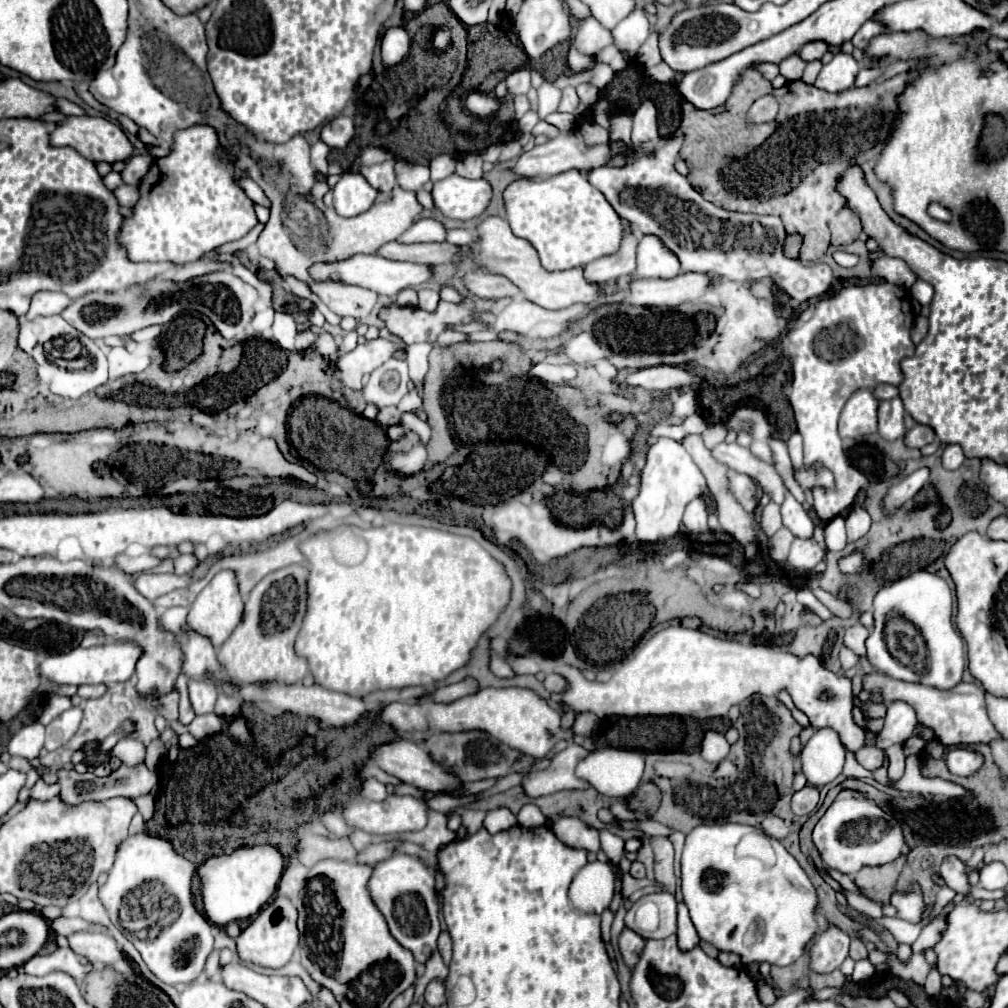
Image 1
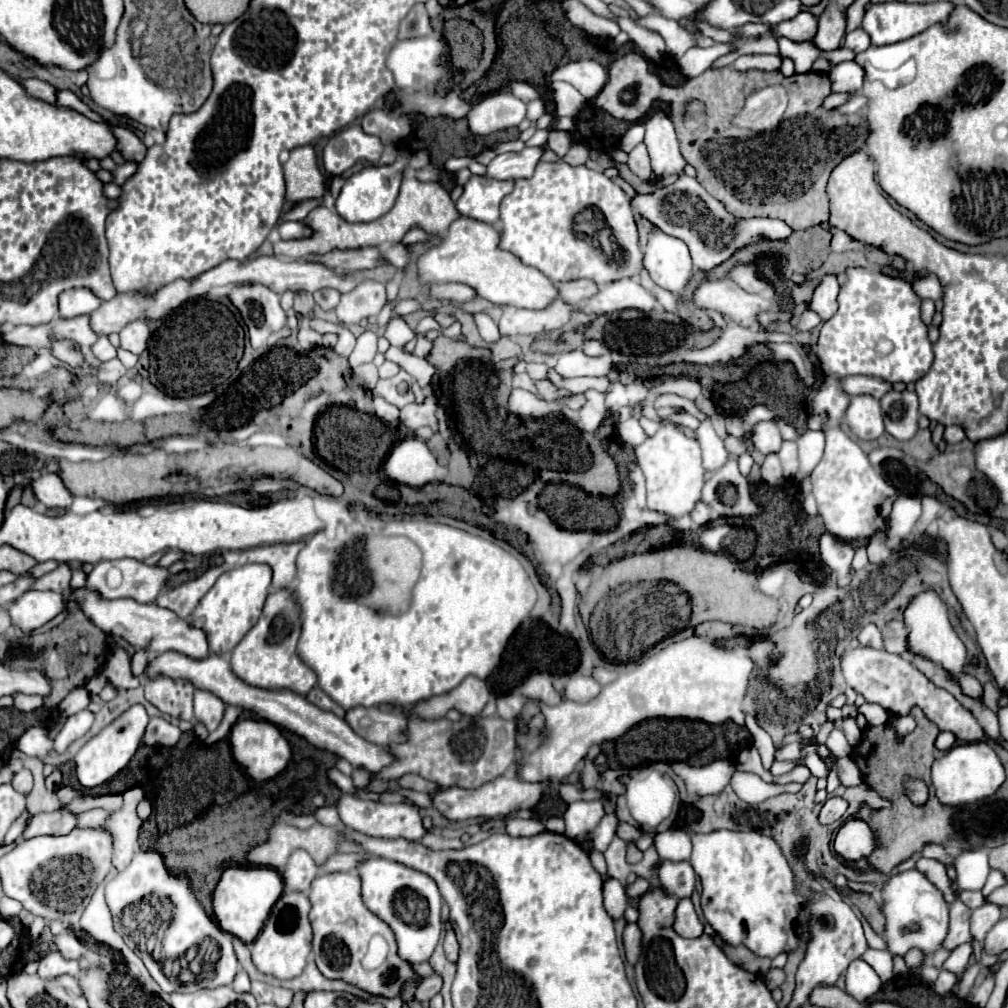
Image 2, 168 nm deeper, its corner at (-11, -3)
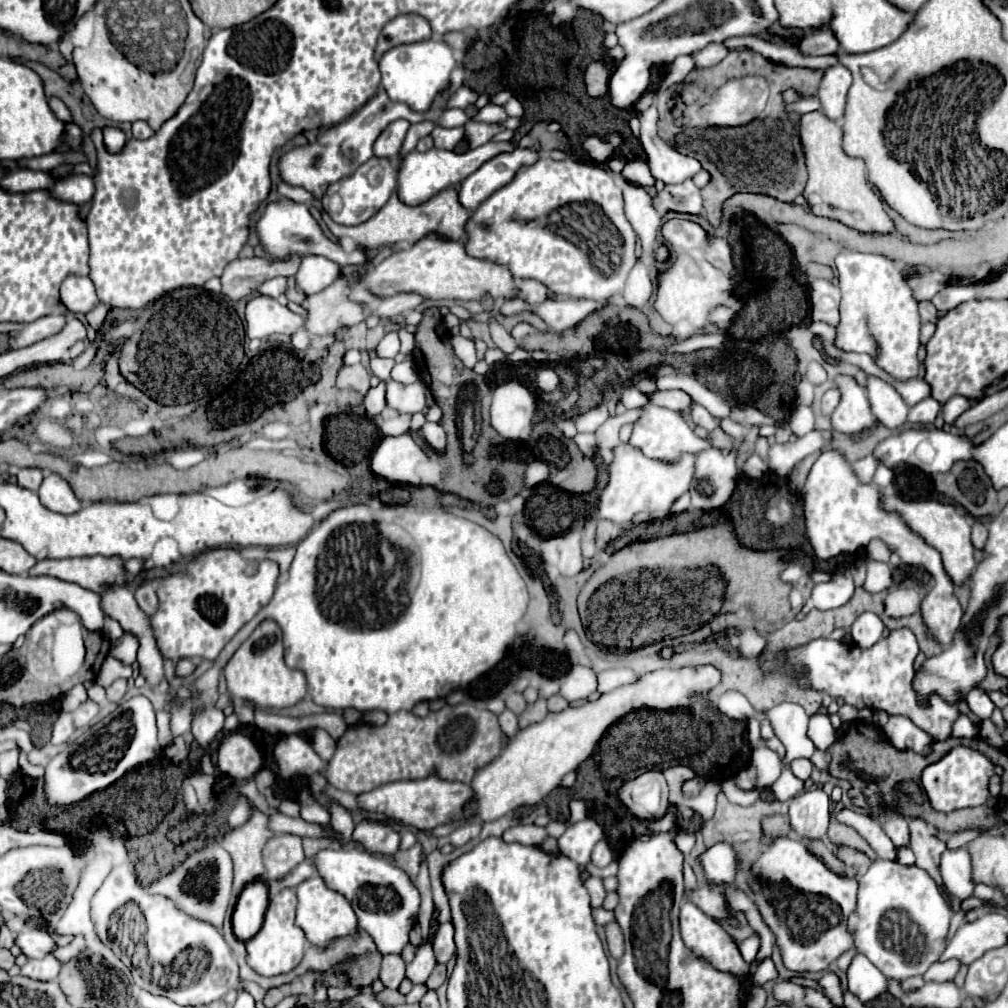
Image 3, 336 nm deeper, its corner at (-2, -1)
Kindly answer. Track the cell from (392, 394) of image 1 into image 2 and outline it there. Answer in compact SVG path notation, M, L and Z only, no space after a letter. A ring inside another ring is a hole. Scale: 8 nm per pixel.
M400 371L396 377L380 379L374 387L374 393L382 395L388 403L402 409L408 403L414 403L414 393L410 389L410 381L412 381L410 375L406 371Z

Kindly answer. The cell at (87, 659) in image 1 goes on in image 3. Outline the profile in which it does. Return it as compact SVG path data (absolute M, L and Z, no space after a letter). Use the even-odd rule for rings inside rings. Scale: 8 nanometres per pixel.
M185 657L185 659L177 659L177 663L175 663L175 675L181 677L181 679L193 675L195 669L197 669L197 661L195 659L187 659Z

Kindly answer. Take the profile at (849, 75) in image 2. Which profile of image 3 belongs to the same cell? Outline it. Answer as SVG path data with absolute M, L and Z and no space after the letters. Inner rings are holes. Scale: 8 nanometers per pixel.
M833 65L825 69L821 87L819 87L819 99L821 99L821 111L833 119L839 121L845 111L845 97L847 89L851 85L851 73L843 65Z

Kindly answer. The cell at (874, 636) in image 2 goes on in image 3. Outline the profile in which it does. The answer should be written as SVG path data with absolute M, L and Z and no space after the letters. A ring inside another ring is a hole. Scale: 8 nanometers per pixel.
M863 613L851 627L851 639L857 647L871 647L881 639L885 625L875 613Z

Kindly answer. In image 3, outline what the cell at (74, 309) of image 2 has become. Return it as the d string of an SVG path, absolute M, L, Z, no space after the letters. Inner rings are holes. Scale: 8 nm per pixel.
M69 275L61 283L61 303L71 311L71 313L81 313L87 315L89 311L99 305L95 285L89 277L75 277Z

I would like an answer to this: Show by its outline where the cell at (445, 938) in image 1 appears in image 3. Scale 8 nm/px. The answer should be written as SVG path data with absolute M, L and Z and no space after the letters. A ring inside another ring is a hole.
M441 923L437 937L433 941L437 963L447 963L455 955L455 943L453 943L453 925Z

